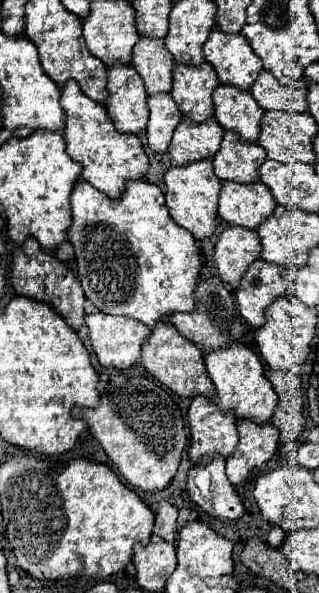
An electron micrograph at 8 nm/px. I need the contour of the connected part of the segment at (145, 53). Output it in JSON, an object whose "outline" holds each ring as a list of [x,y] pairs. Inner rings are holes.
{"outline":[[[143,37],[133,47],[131,65],[145,81],[149,95],[171,91],[171,69],[175,65],[171,53],[165,49],[161,37]]]}

